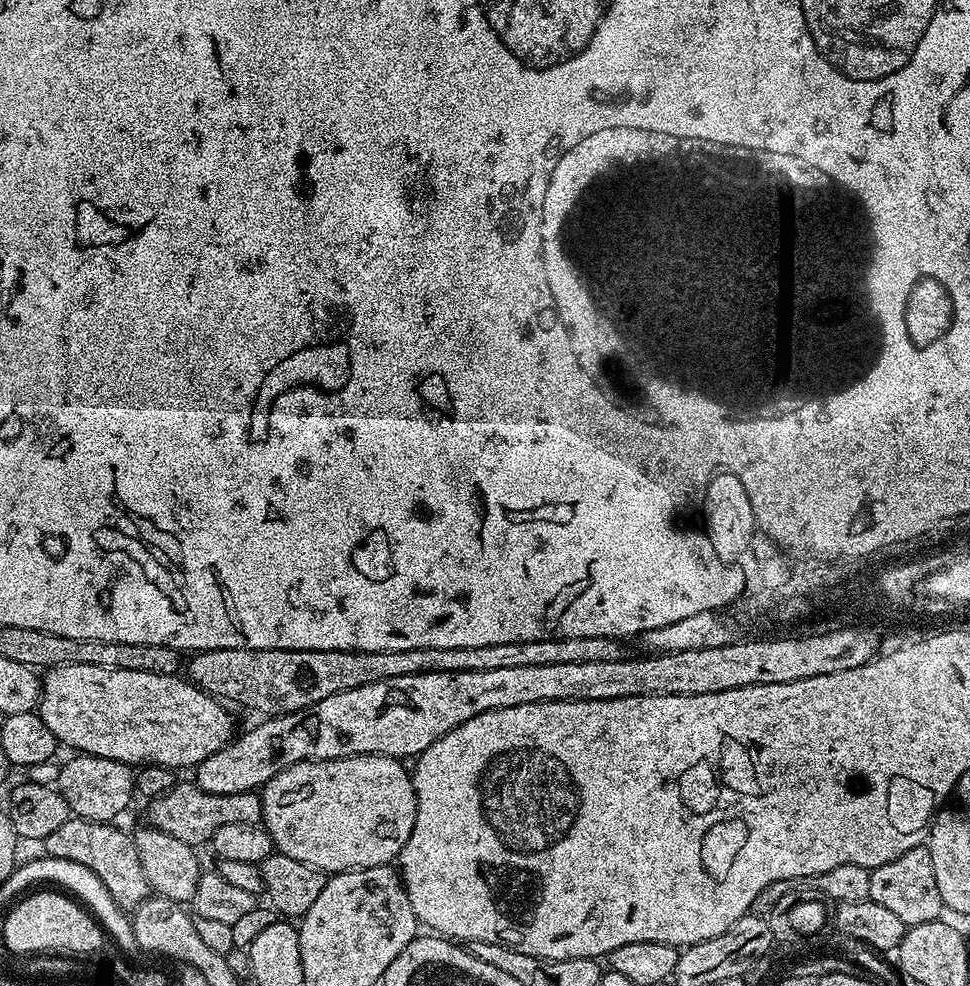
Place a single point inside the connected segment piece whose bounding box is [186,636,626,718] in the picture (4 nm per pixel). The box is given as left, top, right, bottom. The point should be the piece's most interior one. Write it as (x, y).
(274, 682)

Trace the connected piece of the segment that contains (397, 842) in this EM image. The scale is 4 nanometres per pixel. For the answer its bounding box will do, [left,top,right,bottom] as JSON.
[260,756,416,874]

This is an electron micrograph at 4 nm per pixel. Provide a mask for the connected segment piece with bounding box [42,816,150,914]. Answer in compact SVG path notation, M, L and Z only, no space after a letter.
M72 816L58 830L46 834L42 842L43 855L53 860L78 862L78 866L86 866L106 886L110 898L125 913L131 914L141 902L147 900L150 889L146 882L146 874L142 874L142 866L138 862L138 852L132 842L132 837L126 831L115 828L115 823L90 822L77 816Z

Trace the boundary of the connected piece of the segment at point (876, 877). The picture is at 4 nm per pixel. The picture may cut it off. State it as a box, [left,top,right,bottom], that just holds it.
[868,846,945,925]

